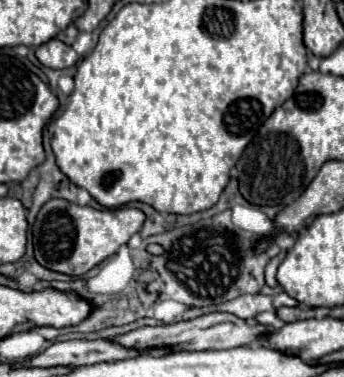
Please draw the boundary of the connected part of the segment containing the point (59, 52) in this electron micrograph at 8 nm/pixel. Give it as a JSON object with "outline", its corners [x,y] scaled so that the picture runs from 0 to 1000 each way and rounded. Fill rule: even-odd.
{"outline":[[[145,103],[140,114],[116,119],[105,130],[105,151],[122,172],[151,178],[151,183],[192,183],[227,162],[221,135],[203,119],[180,114],[174,103]]]}

